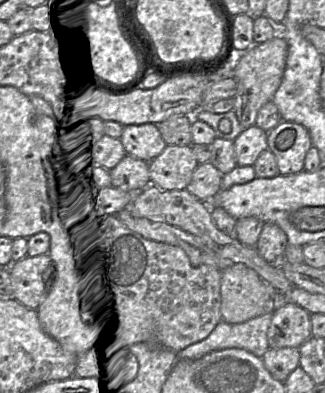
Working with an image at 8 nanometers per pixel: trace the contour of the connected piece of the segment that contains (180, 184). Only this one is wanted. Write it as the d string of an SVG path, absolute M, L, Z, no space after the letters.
M167 145L149 162L150 185L163 190L186 189L197 166L191 145Z

